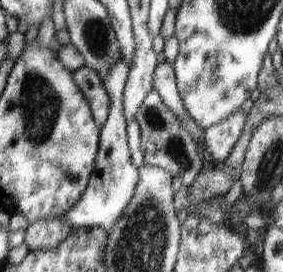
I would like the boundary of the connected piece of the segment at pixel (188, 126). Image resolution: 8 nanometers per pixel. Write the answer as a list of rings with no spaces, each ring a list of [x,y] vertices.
[[[167,61],[163,62],[161,64],[158,64],[157,68],[155,68],[155,72],[153,72],[153,89],[157,93],[159,93],[159,96],[161,96],[163,103],[169,108],[169,110],[171,110],[180,119],[182,126],[192,135],[194,142],[201,141],[201,145],[204,145],[204,148],[202,148],[202,149],[207,149],[207,148],[205,148],[205,144],[204,144],[204,129],[200,128],[194,122],[194,120],[189,117],[189,114],[186,112],[186,109],[184,108],[184,103],[182,102],[181,96],[178,92],[178,87],[176,85],[176,78],[174,75],[173,67],[171,67],[171,64],[168,63]]]

